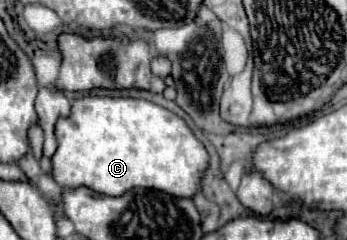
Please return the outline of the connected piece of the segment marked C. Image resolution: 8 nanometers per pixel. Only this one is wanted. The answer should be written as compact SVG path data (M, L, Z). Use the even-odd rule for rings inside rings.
M100 95L80 97L72 103L70 115L60 117L56 121L54 135L58 139L58 149L50 157L52 177L64 189L74 189L76 185L88 185L96 193L120 195L124 193L124 189L148 187L148 189L160 189L174 197L192 197L200 189L202 171L208 167L208 153L204 145L192 135L188 125L172 111L154 105L146 99L132 99L132 97L116 99Z

